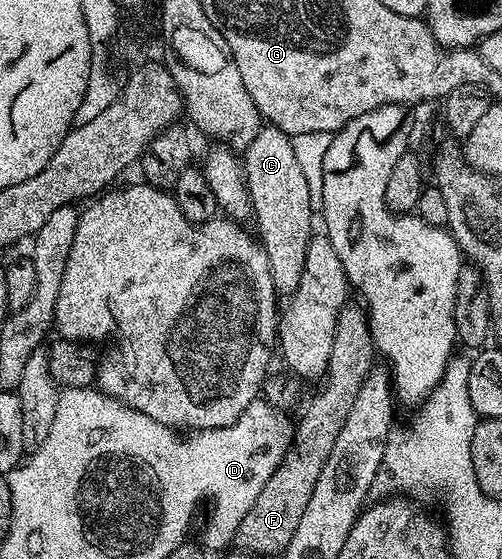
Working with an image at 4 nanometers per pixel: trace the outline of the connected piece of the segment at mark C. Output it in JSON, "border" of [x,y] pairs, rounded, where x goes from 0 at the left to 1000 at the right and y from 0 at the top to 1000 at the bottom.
{"border":[[[524,224],[510,236],[510,250],[502,250],[486,270],[486,309],[498,345],[502,390],[514,395],[512,424],[542,479],[546,517],[556,522],[582,521],[598,508],[598,494],[606,487],[614,436],[627,417],[629,377],[618,363],[606,306],[598,302],[590,270],[582,267],[580,242],[548,225]]]}

